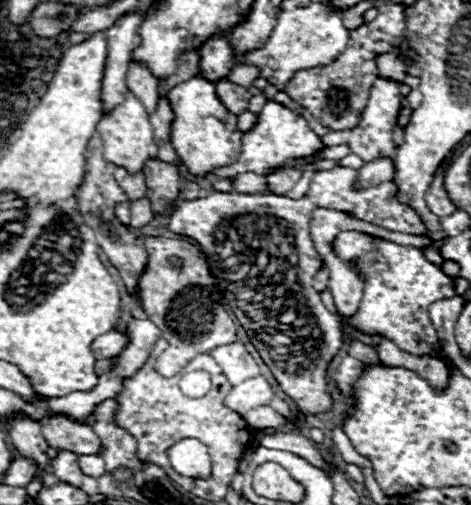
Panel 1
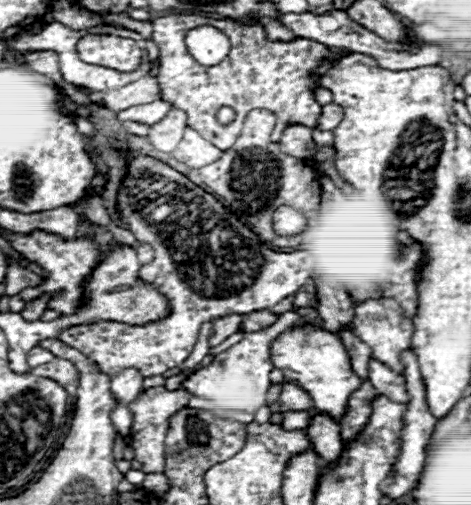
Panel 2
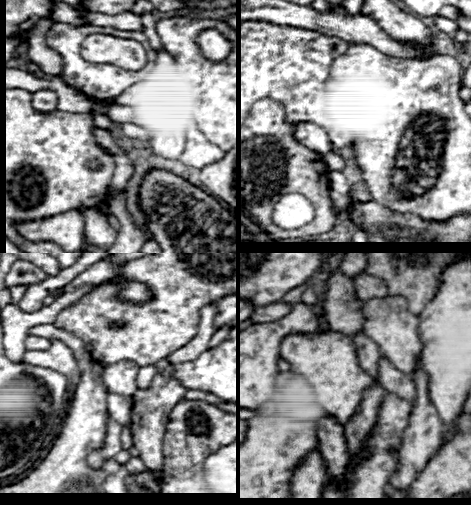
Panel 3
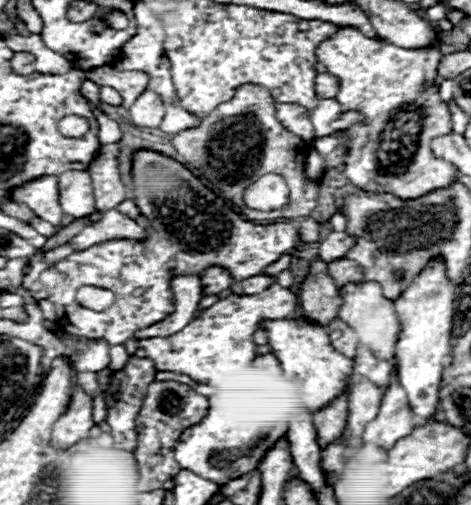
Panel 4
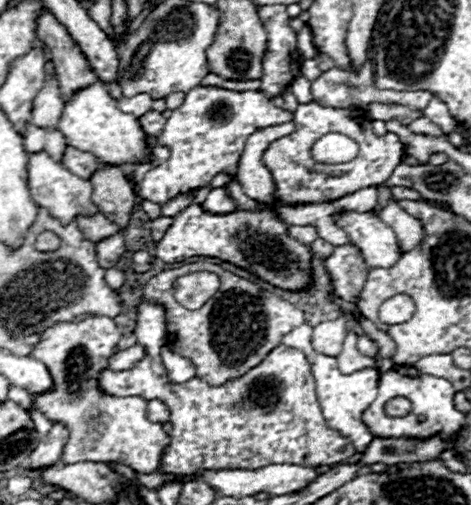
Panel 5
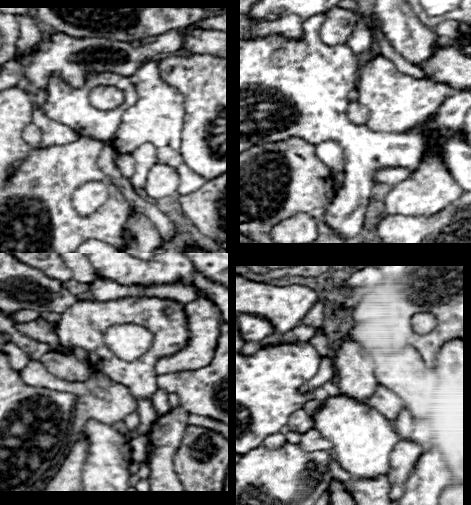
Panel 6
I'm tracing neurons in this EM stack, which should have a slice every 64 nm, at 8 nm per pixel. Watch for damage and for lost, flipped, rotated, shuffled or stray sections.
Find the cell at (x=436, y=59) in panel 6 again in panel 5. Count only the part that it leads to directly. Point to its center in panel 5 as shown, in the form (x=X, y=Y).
(x=95, y=482)

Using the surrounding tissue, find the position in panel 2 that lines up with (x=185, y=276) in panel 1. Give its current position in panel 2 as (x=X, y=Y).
(x=274, y=213)

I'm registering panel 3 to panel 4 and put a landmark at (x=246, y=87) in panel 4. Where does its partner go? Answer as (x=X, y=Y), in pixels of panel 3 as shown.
(x=264, y=108)

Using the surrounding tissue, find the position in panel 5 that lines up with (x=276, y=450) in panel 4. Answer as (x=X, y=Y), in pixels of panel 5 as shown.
(x=124, y=43)

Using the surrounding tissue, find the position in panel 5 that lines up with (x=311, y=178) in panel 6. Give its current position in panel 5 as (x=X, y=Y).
(x=192, y=341)

